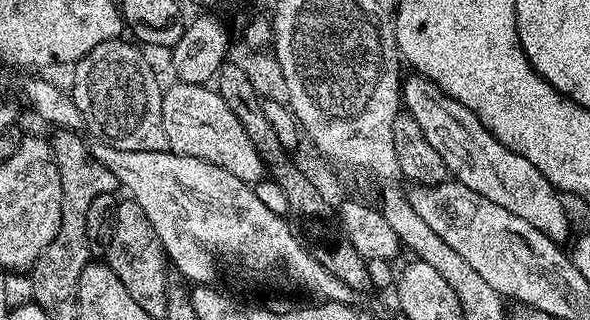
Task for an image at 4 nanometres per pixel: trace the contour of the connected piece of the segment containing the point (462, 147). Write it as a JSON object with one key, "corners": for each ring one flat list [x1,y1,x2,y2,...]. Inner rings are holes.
{"corners":[[417,73,407,74,402,80,402,107,405,114,411,115,416,125,424,129,424,137,428,137,436,153,444,157,447,172,457,182,480,193,480,197,488,197,488,201,500,205,500,209,516,213,520,221,528,221,528,225,540,229,549,239,571,238,570,215,562,204,563,196,558,188,550,184,532,161,500,145,494,134,484,129,472,109,460,105,460,101,448,97,431,79]]}

